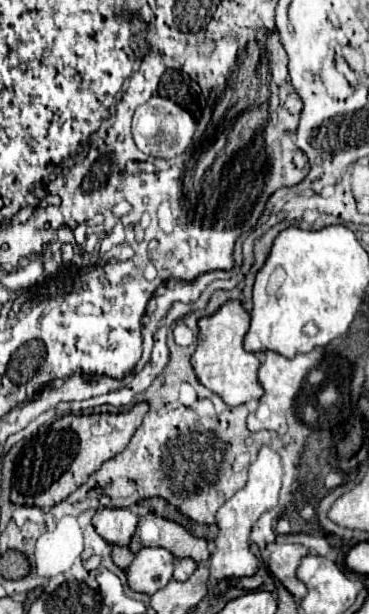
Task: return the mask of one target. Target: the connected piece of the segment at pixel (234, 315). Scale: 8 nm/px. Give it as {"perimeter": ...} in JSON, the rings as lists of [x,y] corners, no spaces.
{"perimeter":[[[229,301],[215,315],[199,319],[199,343],[191,357],[197,379],[231,407],[257,401],[263,395],[263,387],[257,381],[257,369],[261,363],[255,353],[247,353],[243,349],[243,337],[249,331],[249,321],[251,317],[239,301]]]}

